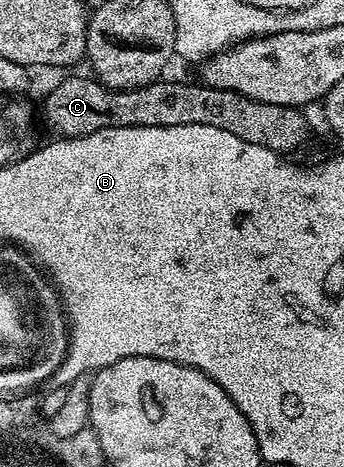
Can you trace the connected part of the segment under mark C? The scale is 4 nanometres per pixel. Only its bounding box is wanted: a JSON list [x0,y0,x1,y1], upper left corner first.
[40,75,310,153]

